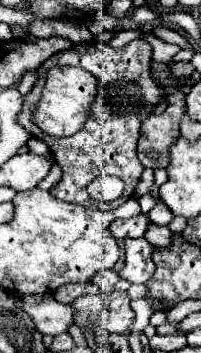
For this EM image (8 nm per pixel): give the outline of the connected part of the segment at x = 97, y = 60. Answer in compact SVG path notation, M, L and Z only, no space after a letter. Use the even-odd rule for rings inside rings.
M137 38L117 50L105 42L85 42L85 44L73 44L73 48L51 56L37 68L39 78L37 78L33 90L27 96L23 96L23 108L17 114L17 120L31 136L43 140L49 146L55 162L63 170L59 184L55 184L55 188L51 188L51 194L55 198L65 200L65 202L75 202L81 206L99 208L99 210L111 210L113 204L105 204L105 202L97 204L85 192L87 184L101 174L113 174L125 182L125 192L121 196L121 202L125 202L133 196L135 186L143 172L143 166L139 164L139 158L135 152L137 138L139 138L139 124L143 118L147 118L153 112L153 108L157 106L157 102L163 94L163 90L159 90L159 86L151 78L151 54L153 54L151 44L141 38ZM53 66L85 68L85 70L93 72L99 82L99 94L97 94L95 102L91 104L87 122L85 122L83 130L79 130L75 136L67 136L67 138L47 136L31 120L31 112L33 112L33 106L39 102L47 70Z

